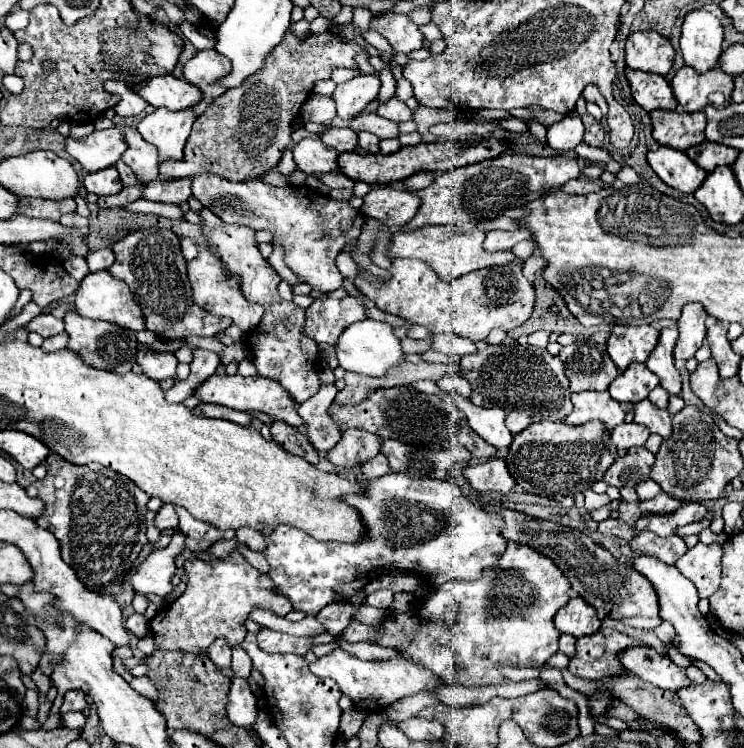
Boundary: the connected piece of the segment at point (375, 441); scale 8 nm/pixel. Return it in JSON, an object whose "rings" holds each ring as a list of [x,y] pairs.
{"rings":[[[349,430],[349,432],[343,432],[337,446],[331,448],[325,454],[325,458],[337,470],[347,470],[357,464],[365,464],[367,460],[377,456],[379,448],[381,448],[379,436],[373,436],[373,434],[361,432],[361,430]]]}

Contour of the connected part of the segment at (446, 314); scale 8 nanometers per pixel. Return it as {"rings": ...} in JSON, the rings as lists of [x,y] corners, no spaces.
{"rings":[[[532,239],[517,243],[511,251],[516,256],[515,262],[509,262],[501,268],[483,268],[461,276],[461,280],[443,282],[439,276],[421,264],[421,260],[391,260],[391,280],[379,282],[369,272],[359,272],[355,278],[357,290],[375,302],[383,312],[395,314],[411,324],[425,326],[431,334],[453,334],[463,336],[473,342],[485,340],[491,330],[513,330],[523,326],[533,310],[535,294],[533,284],[523,276],[521,264],[534,252],[537,245]]]}

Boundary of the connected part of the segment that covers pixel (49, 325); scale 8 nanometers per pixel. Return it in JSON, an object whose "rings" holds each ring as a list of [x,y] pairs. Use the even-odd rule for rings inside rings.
{"rings":[[[41,314],[41,316],[33,318],[33,320],[27,324],[27,330],[29,330],[29,332],[37,332],[37,334],[43,336],[43,338],[51,338],[51,336],[57,336],[57,334],[63,334],[63,332],[65,332],[63,320],[57,320],[57,318],[53,318],[51,314]]]}

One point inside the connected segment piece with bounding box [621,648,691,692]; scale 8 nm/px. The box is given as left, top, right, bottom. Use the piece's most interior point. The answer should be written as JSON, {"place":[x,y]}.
{"place":[649,665]}

